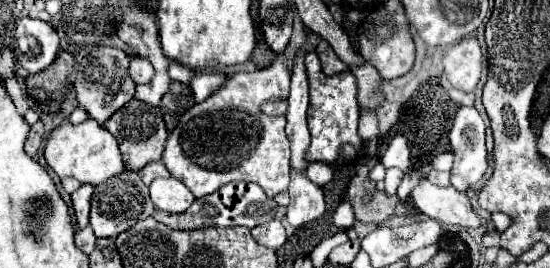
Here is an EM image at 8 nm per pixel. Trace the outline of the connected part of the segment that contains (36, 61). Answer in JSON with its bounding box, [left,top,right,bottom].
[16,18,58,74]

